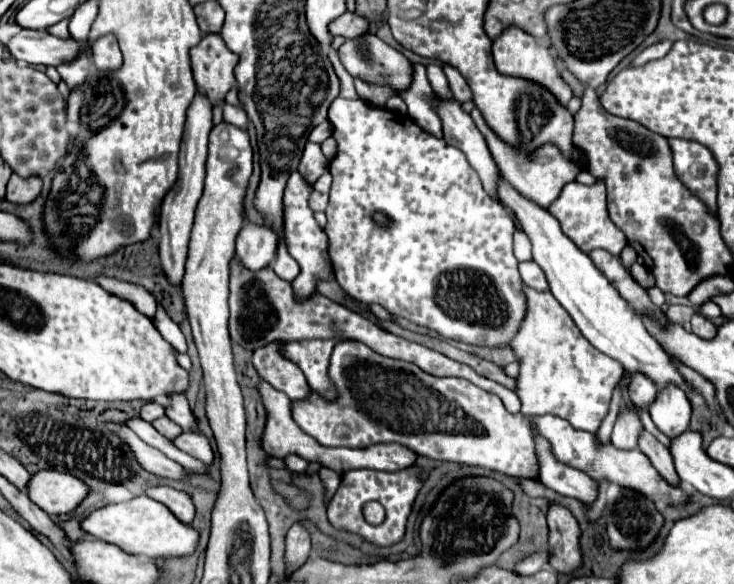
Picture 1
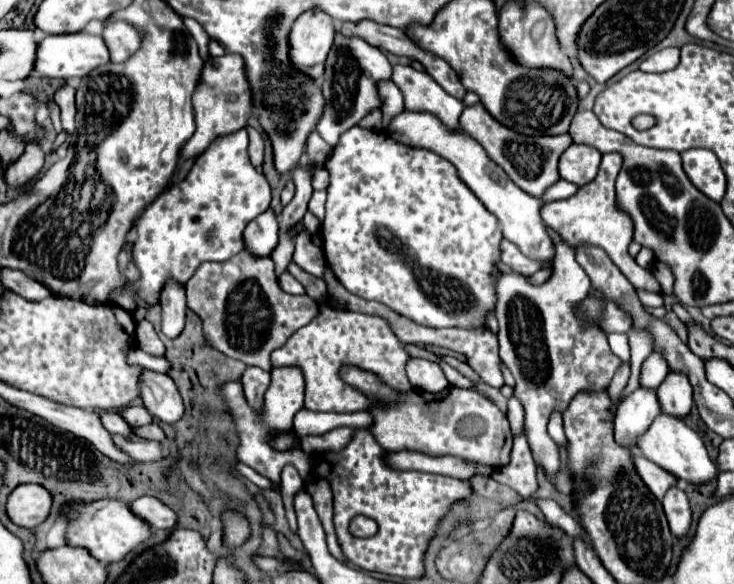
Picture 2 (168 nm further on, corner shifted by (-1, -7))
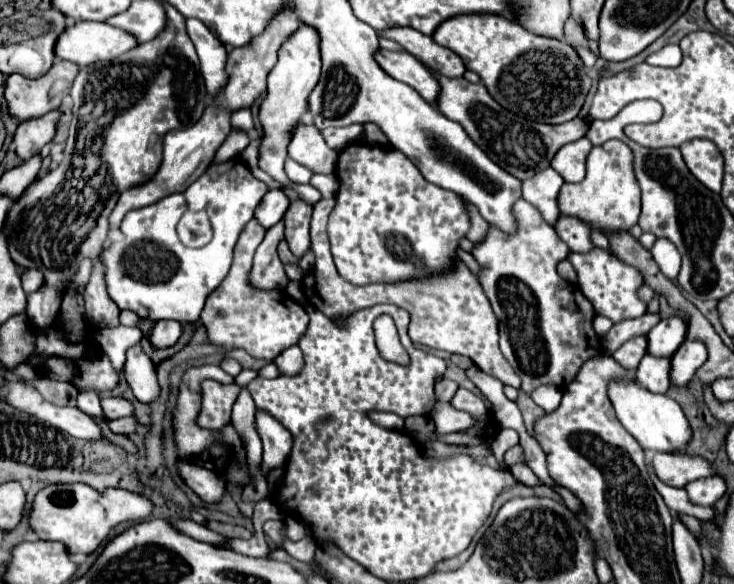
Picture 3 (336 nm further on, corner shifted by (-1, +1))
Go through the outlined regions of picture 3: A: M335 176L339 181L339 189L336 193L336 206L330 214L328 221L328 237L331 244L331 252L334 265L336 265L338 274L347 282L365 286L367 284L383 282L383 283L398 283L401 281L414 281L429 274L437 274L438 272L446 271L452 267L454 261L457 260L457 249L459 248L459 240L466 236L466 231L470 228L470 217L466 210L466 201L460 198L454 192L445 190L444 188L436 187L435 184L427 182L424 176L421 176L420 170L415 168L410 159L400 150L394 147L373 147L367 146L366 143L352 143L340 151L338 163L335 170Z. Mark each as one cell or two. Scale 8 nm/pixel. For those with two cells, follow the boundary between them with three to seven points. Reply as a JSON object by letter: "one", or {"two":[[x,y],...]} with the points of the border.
{"A":"one"}

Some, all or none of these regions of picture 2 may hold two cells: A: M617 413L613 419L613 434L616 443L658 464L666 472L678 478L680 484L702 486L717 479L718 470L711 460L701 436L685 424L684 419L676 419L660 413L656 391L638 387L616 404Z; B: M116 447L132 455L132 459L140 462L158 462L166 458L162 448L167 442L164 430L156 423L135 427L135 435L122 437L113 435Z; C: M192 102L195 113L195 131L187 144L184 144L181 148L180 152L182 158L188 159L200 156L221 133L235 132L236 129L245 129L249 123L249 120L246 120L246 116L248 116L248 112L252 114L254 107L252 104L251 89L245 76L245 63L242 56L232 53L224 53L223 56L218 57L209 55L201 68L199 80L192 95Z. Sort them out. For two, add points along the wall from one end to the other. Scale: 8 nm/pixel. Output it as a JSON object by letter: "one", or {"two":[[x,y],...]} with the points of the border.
{"A":{"two":[[660,413],[638,438],[637,446],[639,451]]},"B":{"two":[[134,435],[156,440],[164,444]]},"C":"one"}

